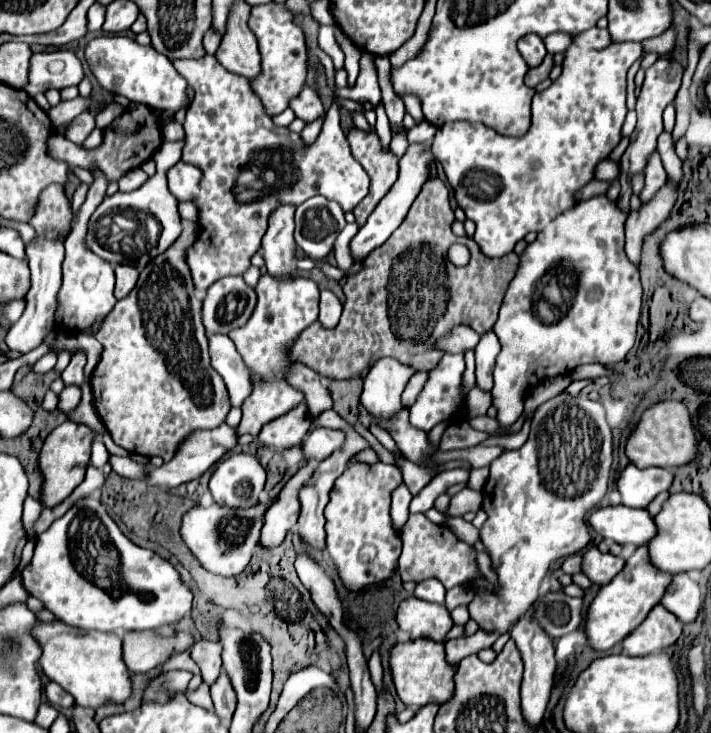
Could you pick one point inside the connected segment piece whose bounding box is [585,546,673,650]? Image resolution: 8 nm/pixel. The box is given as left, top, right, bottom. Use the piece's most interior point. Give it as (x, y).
(621, 605)

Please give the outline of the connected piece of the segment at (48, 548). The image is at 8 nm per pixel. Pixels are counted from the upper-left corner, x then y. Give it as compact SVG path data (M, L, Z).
M97 498L79 500L65 516L55 520L49 530L39 534L35 542L35 556L21 572L23 586L65 624L85 630L121 634L123 630L153 630L165 624L173 624L191 612L193 594L173 564L159 554L133 544L119 530L115 520L105 512Z

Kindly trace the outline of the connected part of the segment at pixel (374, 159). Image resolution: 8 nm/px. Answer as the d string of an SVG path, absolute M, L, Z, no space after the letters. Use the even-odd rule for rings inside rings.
M355 128L347 134L347 138L355 160L365 168L371 178L369 194L353 210L357 224L363 226L363 202L375 202L375 192L379 192L379 186L391 186L391 178L397 178L397 158L393 156L393 152L385 152L381 148L375 132L365 134Z

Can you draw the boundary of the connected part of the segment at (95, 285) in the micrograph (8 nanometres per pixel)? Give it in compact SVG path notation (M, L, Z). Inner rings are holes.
M97 168L91 170L95 182L91 184L87 192L87 200L82 204L77 215L77 222L65 240L65 264L63 264L63 284L57 294L57 310L55 310L55 328L63 332L83 332L89 330L91 324L99 318L105 316L113 310L115 306L115 296L113 296L113 286L115 286L115 276L113 276L113 266L99 256L93 256L89 248L83 244L85 236L85 224L89 216L95 212L97 204L105 198L105 188L107 188L107 176L99 172Z

